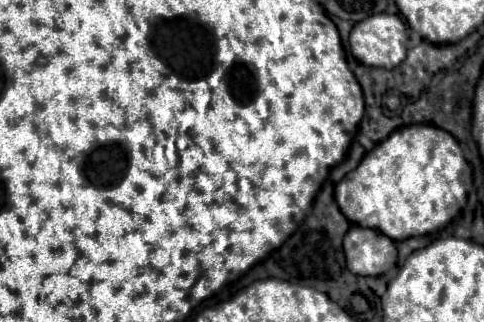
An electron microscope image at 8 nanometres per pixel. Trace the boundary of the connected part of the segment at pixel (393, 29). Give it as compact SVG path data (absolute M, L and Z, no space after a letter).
M374 14L350 32L350 50L366 66L392 70L406 58L406 24L396 14Z

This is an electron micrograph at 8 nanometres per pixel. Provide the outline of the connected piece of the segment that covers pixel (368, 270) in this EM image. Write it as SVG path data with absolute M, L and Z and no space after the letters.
M352 226L344 236L344 254L348 270L358 276L380 276L398 260L394 240L360 226Z

